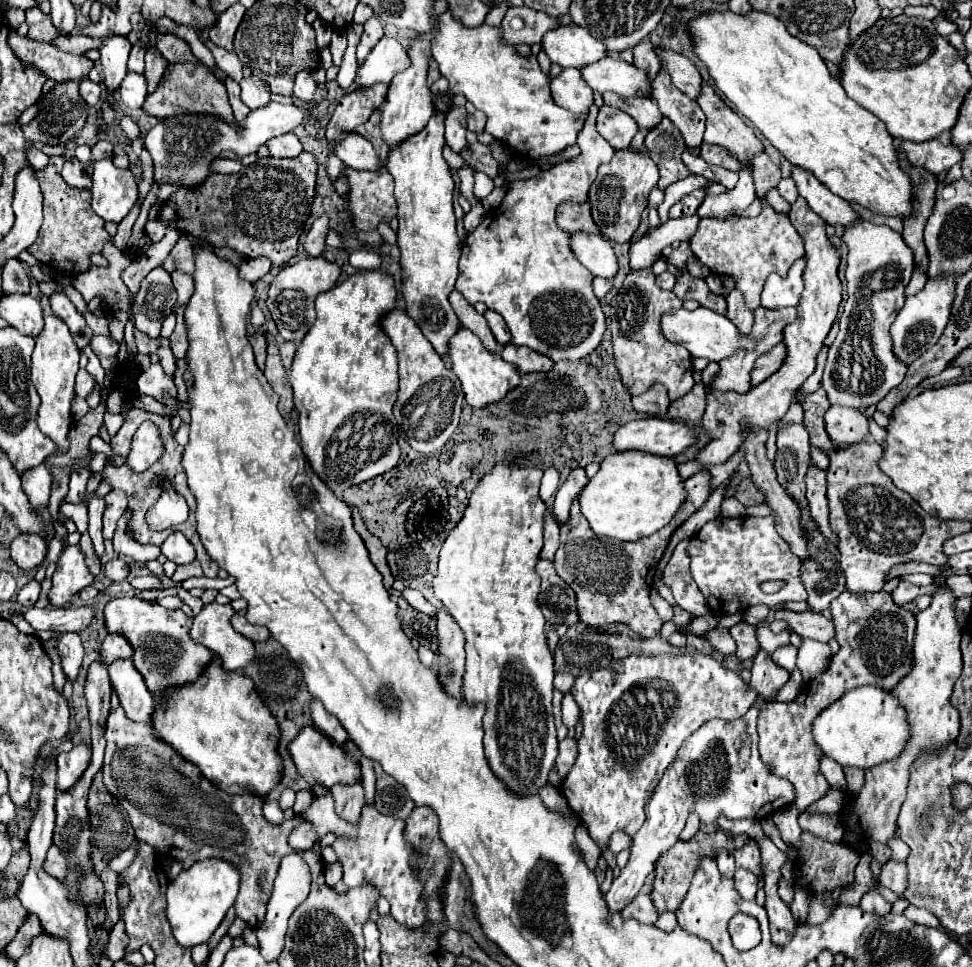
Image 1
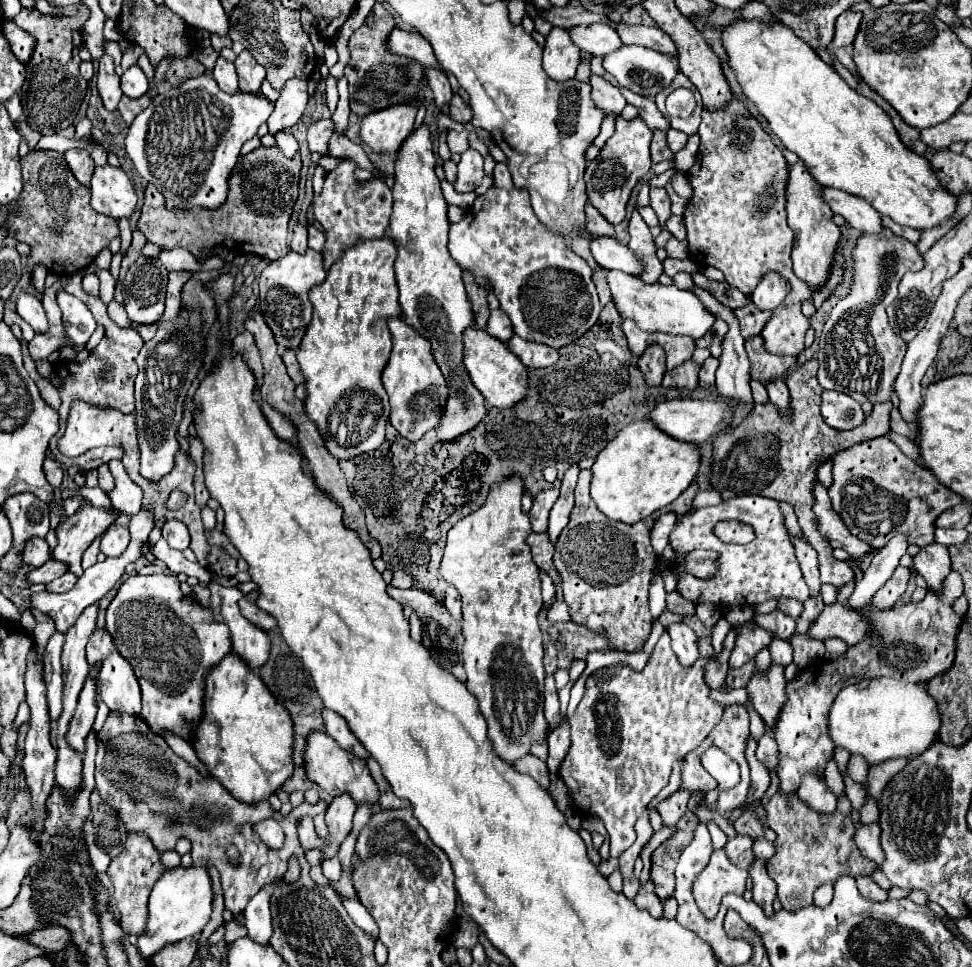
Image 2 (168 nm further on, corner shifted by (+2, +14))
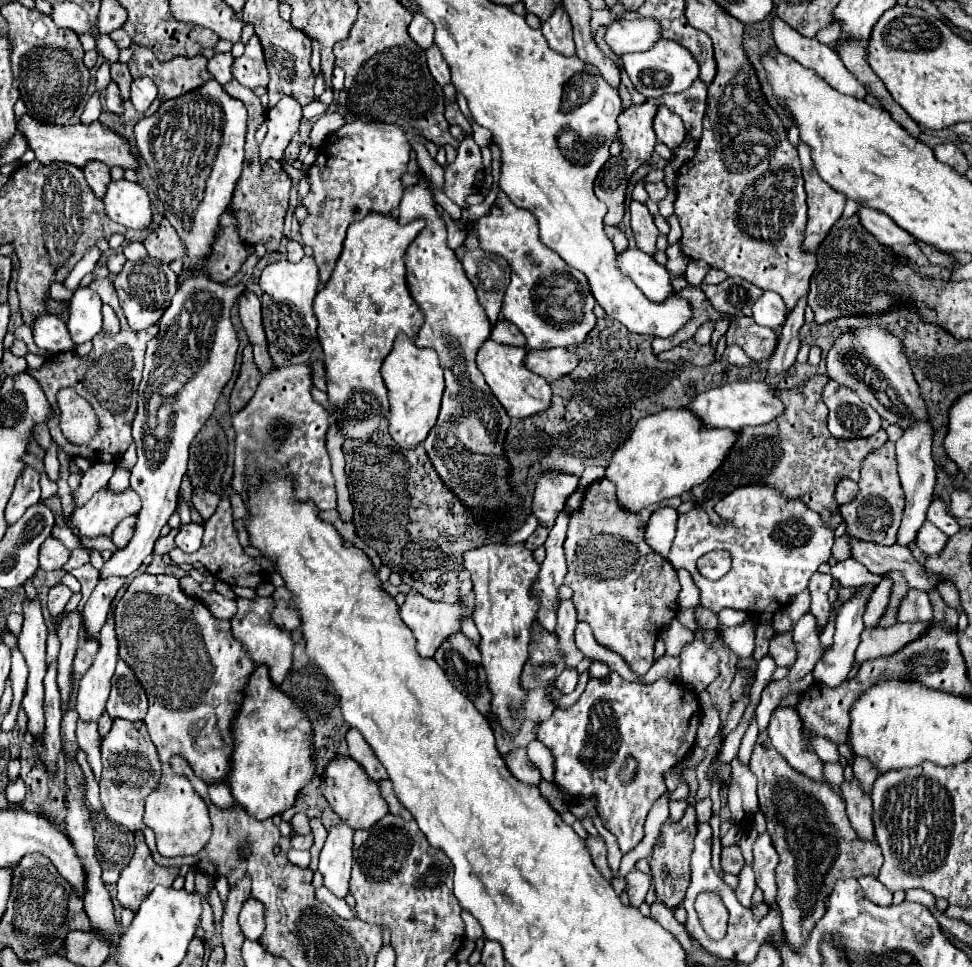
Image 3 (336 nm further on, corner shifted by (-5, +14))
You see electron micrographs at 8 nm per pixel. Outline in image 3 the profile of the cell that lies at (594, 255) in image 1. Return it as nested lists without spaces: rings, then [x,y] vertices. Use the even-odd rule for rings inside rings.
[[[629,248],[619,254],[617,264],[651,302],[663,302],[675,292],[667,268],[657,264],[649,254],[641,252],[639,248]]]

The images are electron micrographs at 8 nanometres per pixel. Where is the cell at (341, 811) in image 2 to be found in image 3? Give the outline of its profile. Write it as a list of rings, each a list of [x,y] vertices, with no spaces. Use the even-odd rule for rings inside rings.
[[[347,824],[331,828],[319,858],[319,872],[323,874],[323,884],[337,898],[349,894],[349,874],[353,862],[353,830]]]

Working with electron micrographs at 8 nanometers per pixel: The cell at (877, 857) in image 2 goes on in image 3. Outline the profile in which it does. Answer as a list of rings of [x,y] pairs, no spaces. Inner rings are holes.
[[[851,780],[851,782],[843,782],[839,788],[839,794],[845,800],[847,806],[847,816],[851,820],[851,826],[859,832],[859,836],[863,836],[865,840],[873,840],[875,832],[873,832],[873,820],[871,820],[871,796],[863,792],[859,780]]]

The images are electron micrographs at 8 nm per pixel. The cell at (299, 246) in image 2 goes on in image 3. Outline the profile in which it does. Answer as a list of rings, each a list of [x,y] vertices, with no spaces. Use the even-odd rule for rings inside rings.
[[[289,240],[287,242],[287,260],[289,262],[299,262],[303,258],[303,246],[299,242]]]

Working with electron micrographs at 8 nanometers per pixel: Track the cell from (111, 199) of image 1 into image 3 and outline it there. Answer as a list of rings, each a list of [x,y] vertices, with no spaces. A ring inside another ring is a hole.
[[[129,180],[109,182],[103,198],[107,216],[125,228],[145,230],[151,226],[151,202],[149,194]]]

